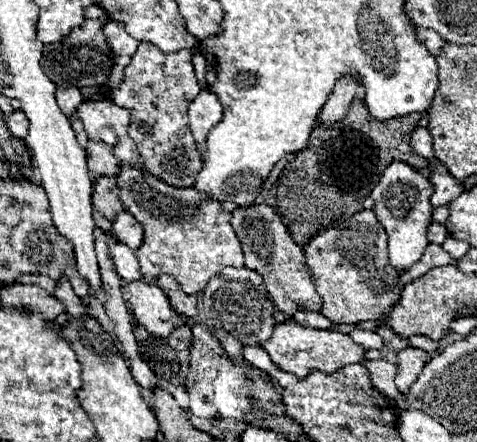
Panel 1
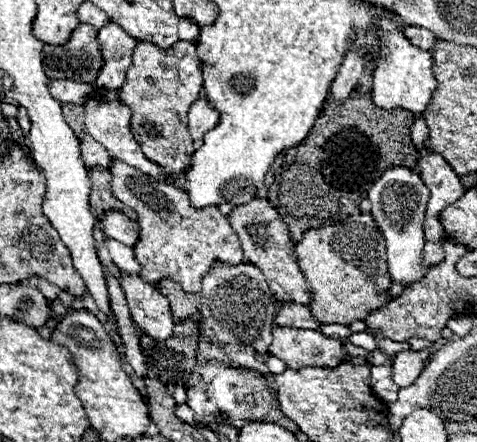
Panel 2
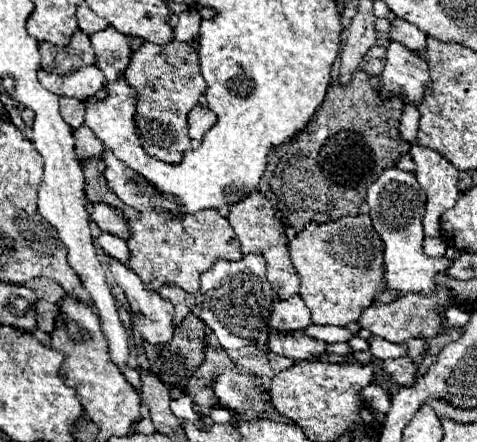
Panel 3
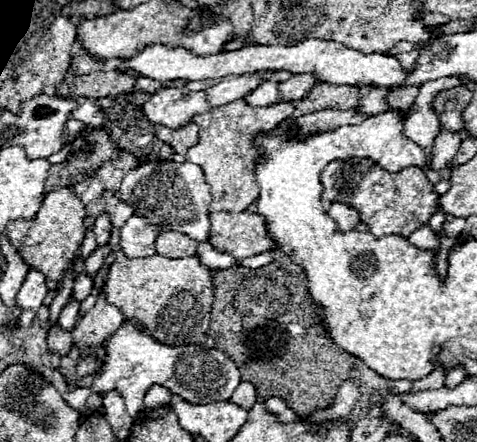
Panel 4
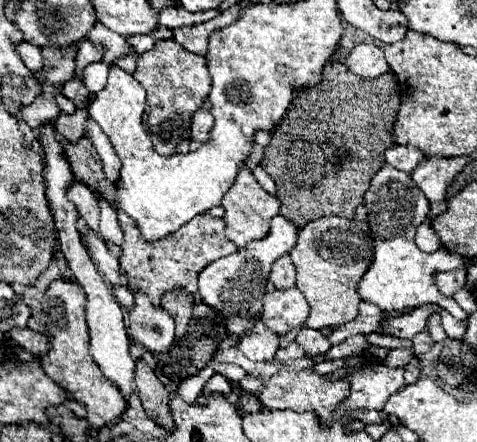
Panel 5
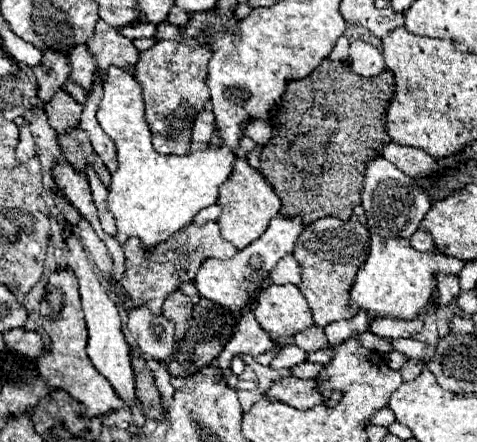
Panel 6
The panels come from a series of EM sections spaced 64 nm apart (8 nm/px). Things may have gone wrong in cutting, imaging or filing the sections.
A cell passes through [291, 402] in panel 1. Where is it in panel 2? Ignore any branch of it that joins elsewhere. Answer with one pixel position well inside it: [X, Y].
[334, 407]

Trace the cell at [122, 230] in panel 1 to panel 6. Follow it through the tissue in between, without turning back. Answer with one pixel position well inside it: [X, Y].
[73, 185]

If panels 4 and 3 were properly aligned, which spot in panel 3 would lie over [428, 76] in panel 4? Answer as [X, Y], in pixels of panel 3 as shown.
[40, 89]

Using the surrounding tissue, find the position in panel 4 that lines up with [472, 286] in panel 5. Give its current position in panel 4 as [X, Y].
[101, 421]

